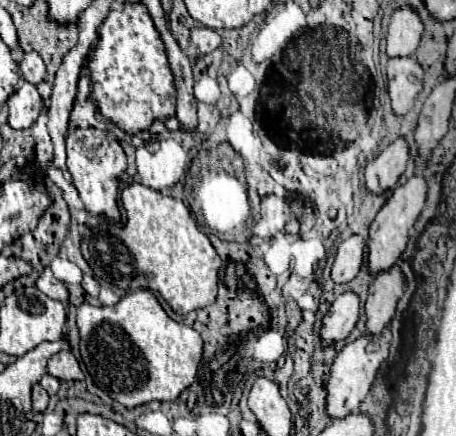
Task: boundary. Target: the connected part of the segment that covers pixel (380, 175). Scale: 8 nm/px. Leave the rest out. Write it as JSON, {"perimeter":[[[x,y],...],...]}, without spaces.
{"perimeter":[[[396,139],[390,143],[374,161],[370,161],[364,169],[366,189],[374,195],[380,195],[388,189],[394,189],[400,175],[406,169],[408,161],[408,145],[404,139]]]}

